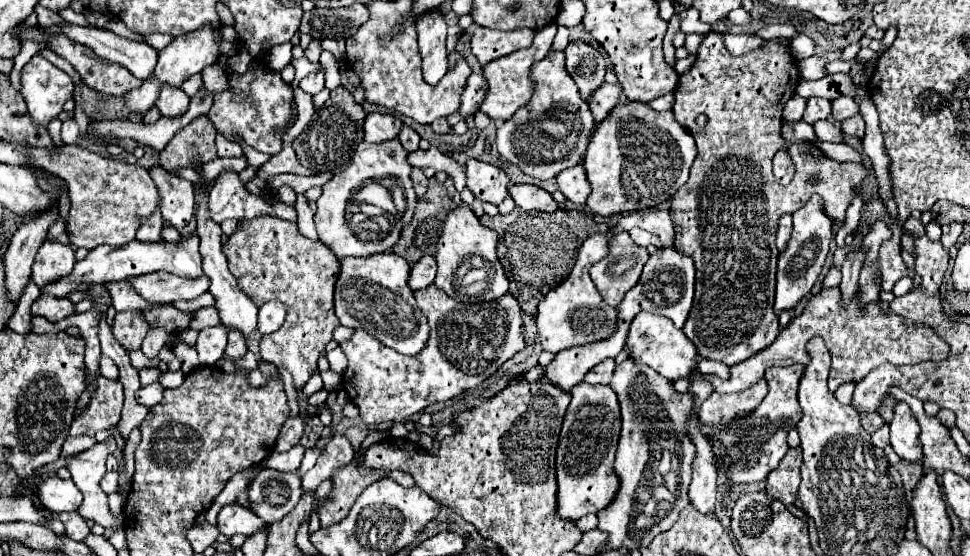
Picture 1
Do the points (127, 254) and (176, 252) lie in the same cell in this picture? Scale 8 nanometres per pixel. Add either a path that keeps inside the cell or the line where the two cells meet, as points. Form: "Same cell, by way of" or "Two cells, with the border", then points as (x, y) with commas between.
Same cell, by way of (152, 255)

